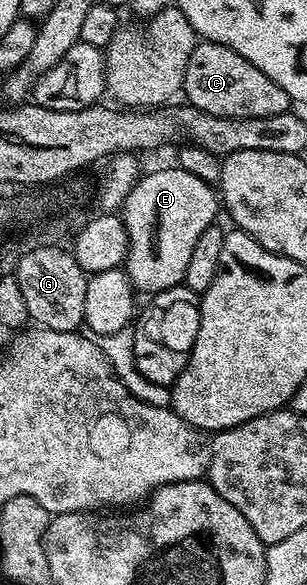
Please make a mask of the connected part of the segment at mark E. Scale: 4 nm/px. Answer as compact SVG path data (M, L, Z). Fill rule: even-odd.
M172 167L156 173L144 172L121 206L127 232L125 272L140 294L154 295L183 284L183 269L193 255L201 231L216 224L221 197L210 181L197 179L189 171Z

